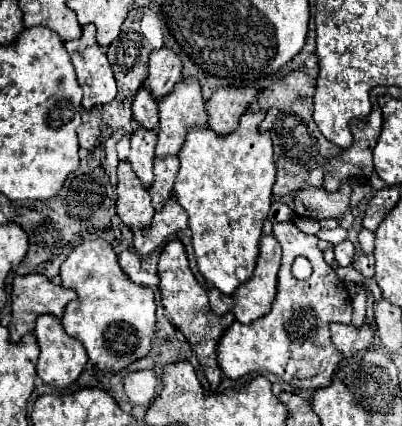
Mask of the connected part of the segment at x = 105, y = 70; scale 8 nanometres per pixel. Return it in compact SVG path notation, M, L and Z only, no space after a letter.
M85 24L81 38L65 42L65 48L75 66L79 86L83 88L83 108L91 110L93 106L111 102L117 94L115 78L105 52L95 40L95 26Z

